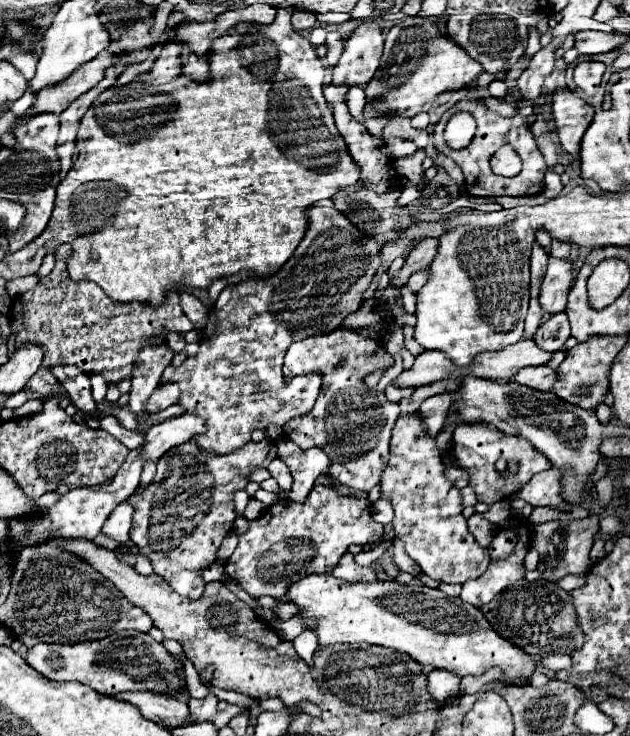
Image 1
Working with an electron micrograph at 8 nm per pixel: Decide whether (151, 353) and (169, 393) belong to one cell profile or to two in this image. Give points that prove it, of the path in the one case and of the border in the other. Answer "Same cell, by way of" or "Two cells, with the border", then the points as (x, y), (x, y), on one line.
Two cells, with the border (146, 414), (148, 400), (151, 399), (152, 394), (154, 394), (154, 392), (159, 388), (159, 385), (161, 384)

